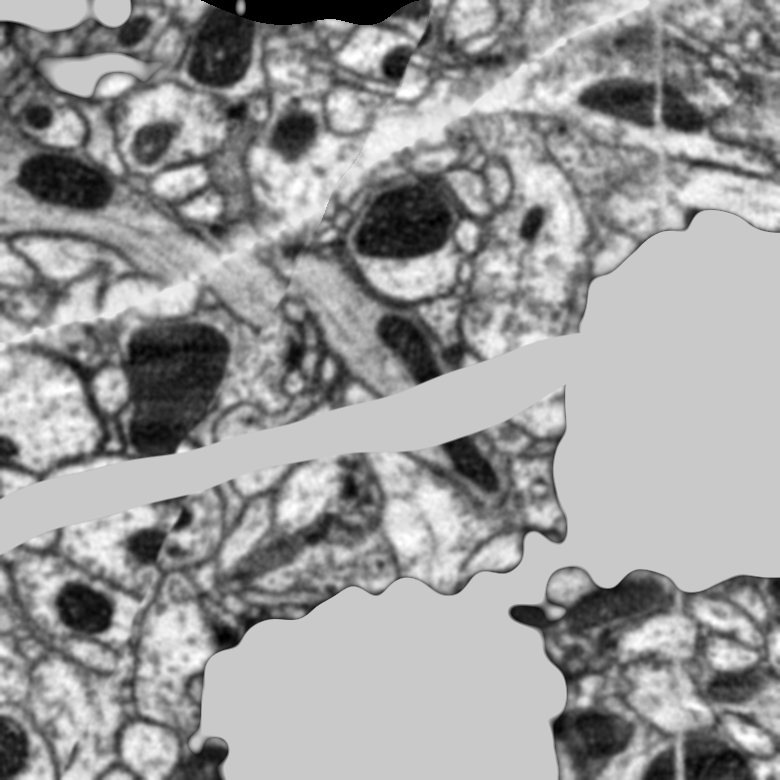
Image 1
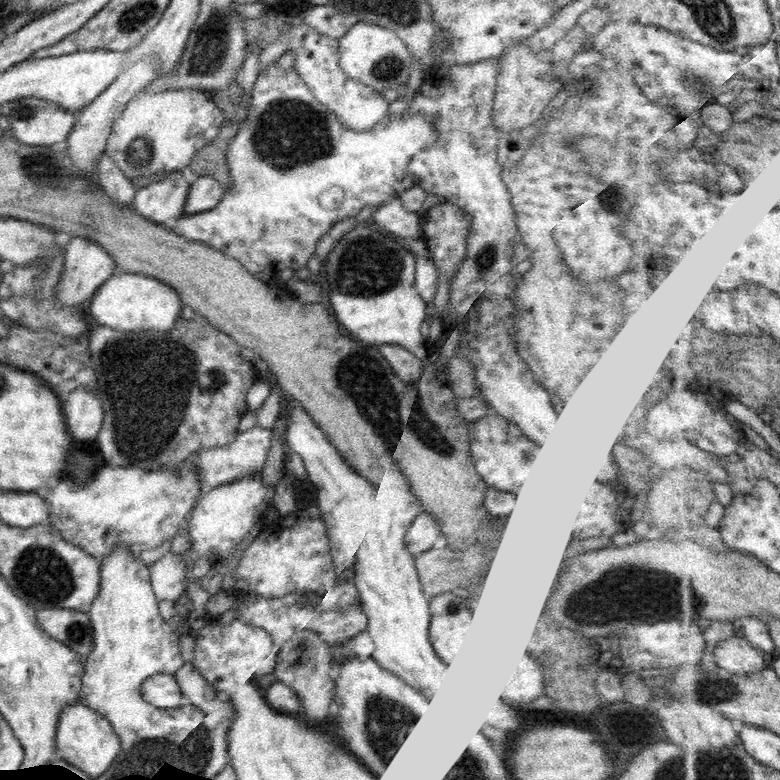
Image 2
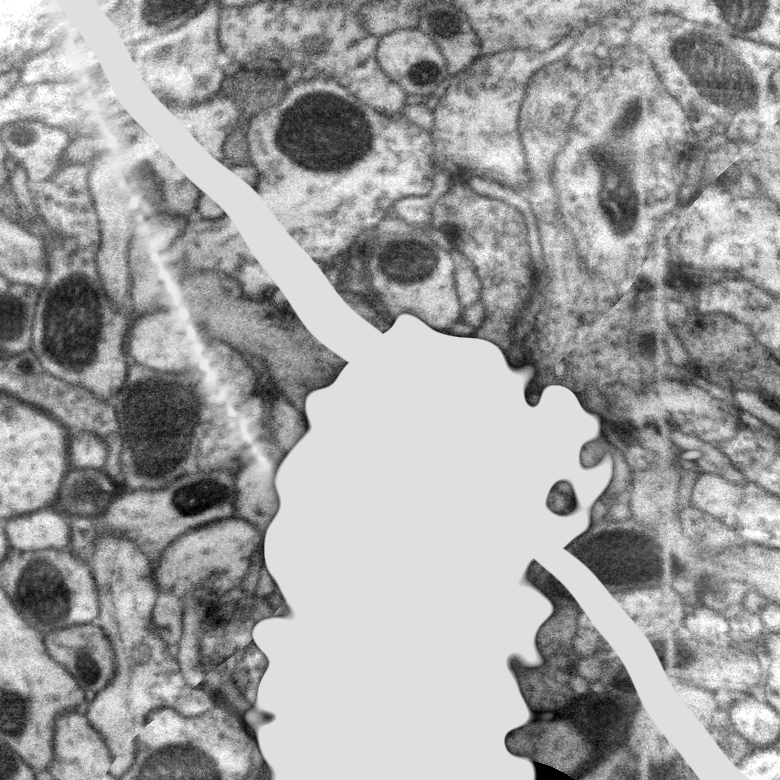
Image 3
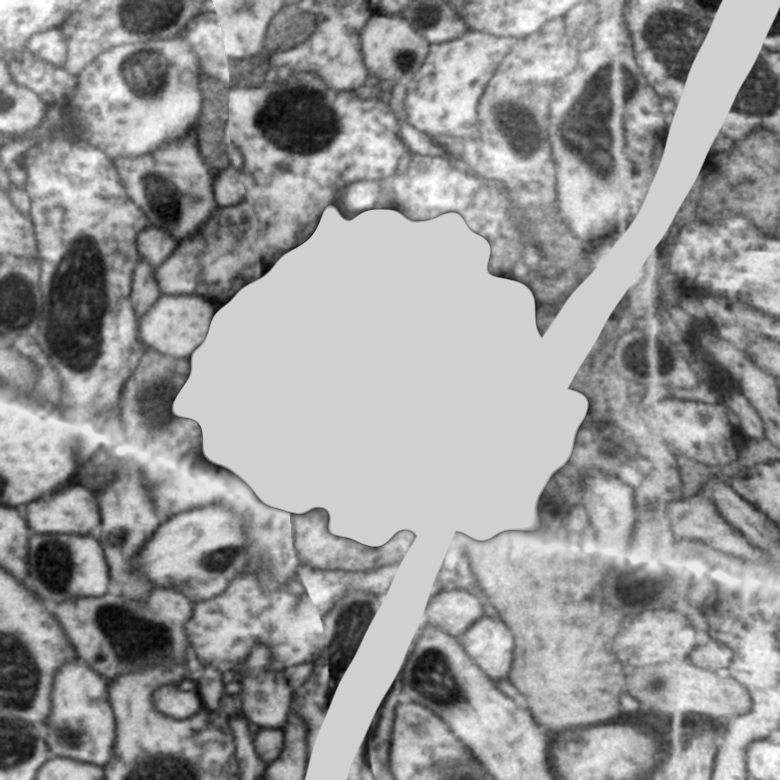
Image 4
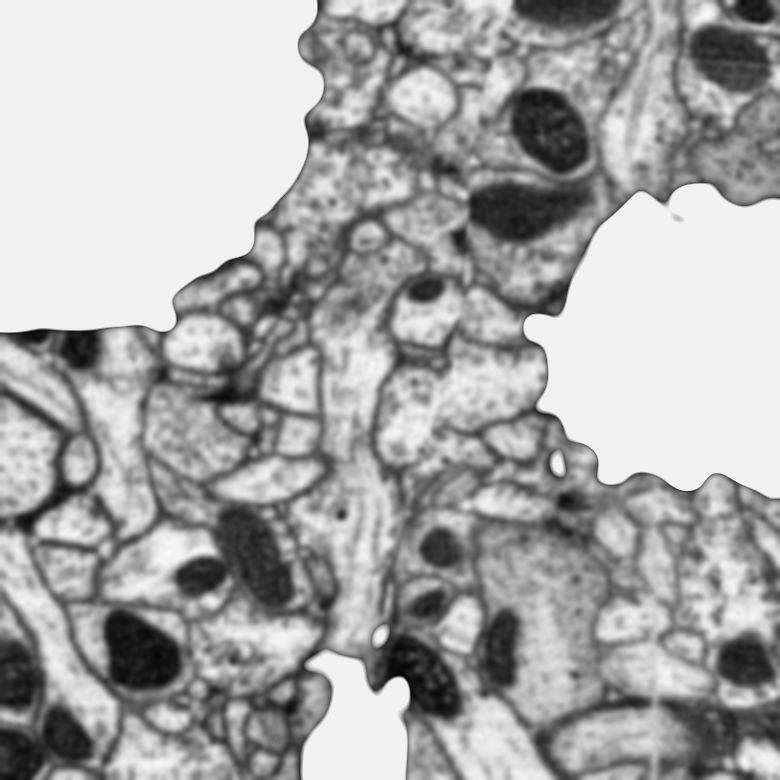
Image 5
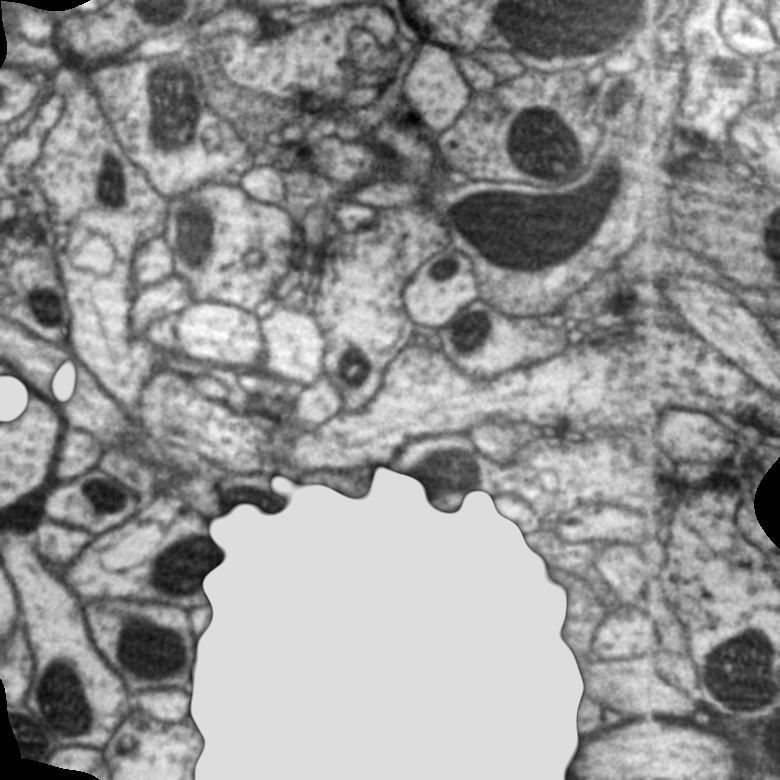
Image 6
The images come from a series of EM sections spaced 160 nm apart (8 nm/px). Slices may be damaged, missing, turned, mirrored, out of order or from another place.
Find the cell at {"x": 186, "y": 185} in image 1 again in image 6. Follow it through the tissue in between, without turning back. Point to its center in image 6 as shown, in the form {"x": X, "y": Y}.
{"x": 153, "y": 263}

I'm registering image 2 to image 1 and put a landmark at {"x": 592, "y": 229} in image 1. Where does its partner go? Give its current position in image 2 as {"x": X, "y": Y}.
{"x": 565, "y": 241}

